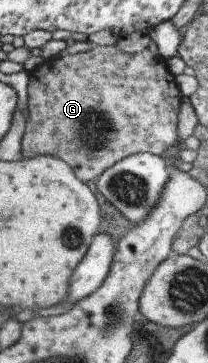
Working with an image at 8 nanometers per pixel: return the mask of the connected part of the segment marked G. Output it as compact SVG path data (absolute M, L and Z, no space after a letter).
M97 46L86 52L78 52L70 55L64 53L56 58L46 60L33 71L29 73L28 83L28 107L26 110L26 131L22 139L23 155L27 159L33 159L40 155L52 155L66 161L75 173L85 183L87 181L95 181L103 171L107 171L109 167L113 167L117 161L135 155L135 153L149 152L155 155L165 155L171 147L179 144L179 111L181 111L183 103L183 95L179 89L179 83L175 79L175 74L167 67L166 58L164 58L158 51L151 51L148 47L142 52L127 53L114 46Z

